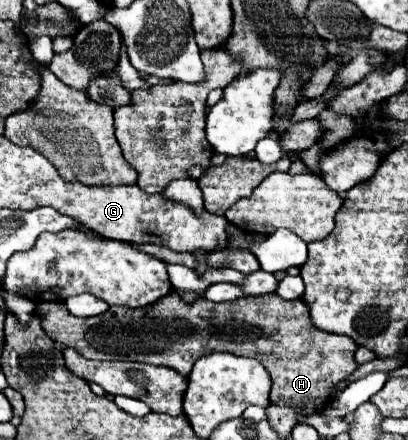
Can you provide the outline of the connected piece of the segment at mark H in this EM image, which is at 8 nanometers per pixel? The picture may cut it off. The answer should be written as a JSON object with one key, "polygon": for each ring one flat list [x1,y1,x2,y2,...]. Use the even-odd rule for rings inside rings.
{"polygon":[[178,294,162,298,166,304,156,302,156,316,152,316,148,308,128,308,124,320,118,320,114,308,108,308,100,316,74,318,64,308,64,302,40,302,36,312,42,318,44,332,56,344,76,348,88,360,146,362,168,366,182,376,188,376,194,362,212,352,256,358,270,372,270,402,276,406,282,406,284,400,294,408,322,410,332,398,332,388,358,368,354,362,354,352,358,348,356,342,346,336,312,328,312,320,302,300,284,300,276,294,264,294,220,304,204,298,184,304,176,300,180,298]]}

